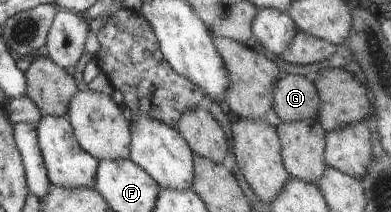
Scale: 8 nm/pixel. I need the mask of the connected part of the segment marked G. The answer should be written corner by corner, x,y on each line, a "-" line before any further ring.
291,73
280,74
273,85
273,110
280,121
316,119
320,100
310,80

